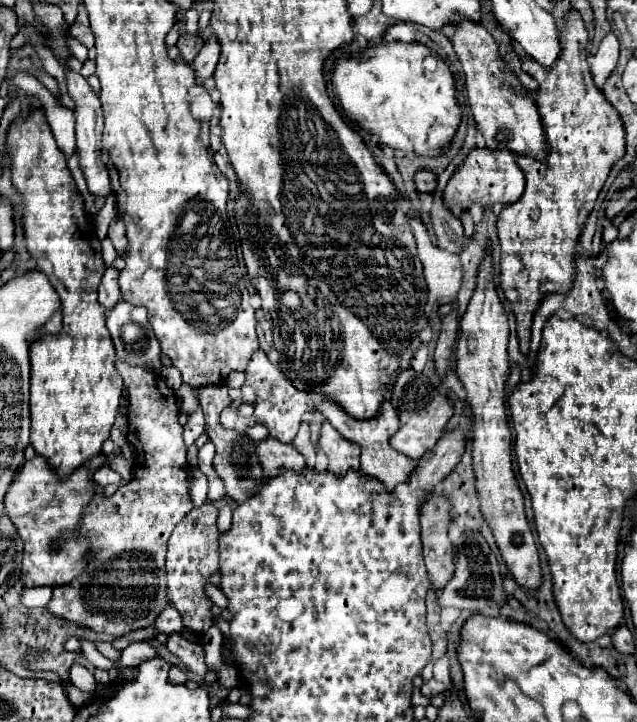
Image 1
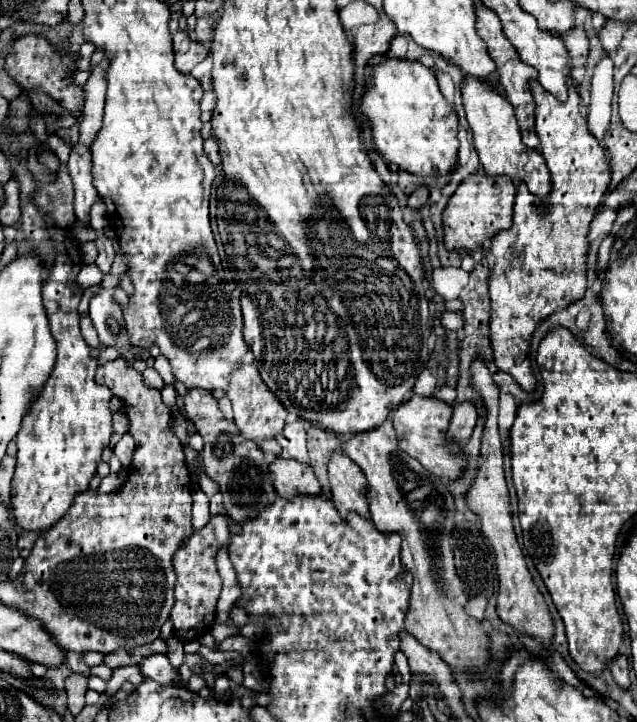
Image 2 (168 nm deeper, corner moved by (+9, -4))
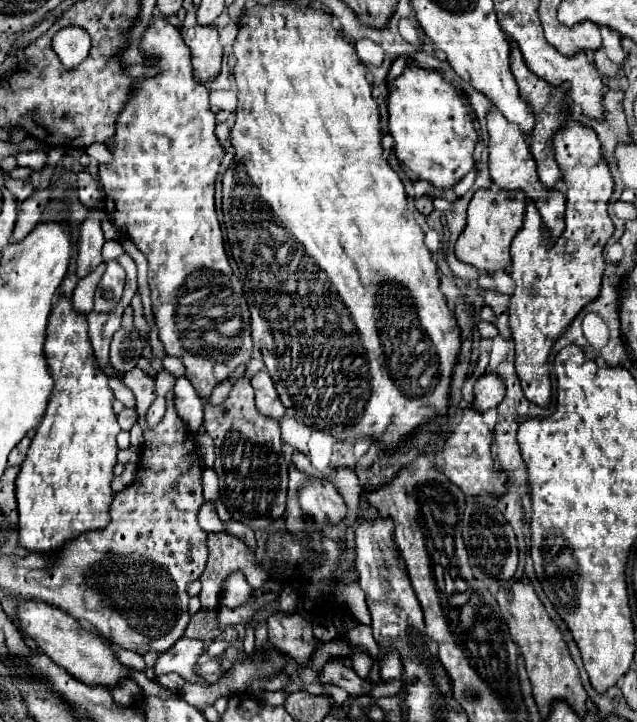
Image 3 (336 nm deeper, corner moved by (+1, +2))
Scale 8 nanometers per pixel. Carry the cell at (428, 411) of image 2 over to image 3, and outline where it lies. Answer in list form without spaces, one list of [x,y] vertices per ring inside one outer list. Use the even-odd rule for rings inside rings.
[[[468,407],[468,409],[464,409],[464,417],[458,423],[456,431],[452,435],[448,435],[444,449],[440,453],[436,453],[432,457],[432,461],[454,485],[458,485],[462,489],[462,493],[466,497],[478,497],[482,493],[486,493],[490,497],[502,497],[502,495],[506,495],[508,475],[494,469],[492,441],[494,441],[494,433],[488,429],[482,415]],[[440,463],[444,463],[444,467],[440,467]]]

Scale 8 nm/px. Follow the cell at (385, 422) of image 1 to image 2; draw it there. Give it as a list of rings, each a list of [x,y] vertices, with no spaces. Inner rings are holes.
[[[390,419],[376,429],[352,435],[342,443],[342,451],[356,461],[366,475],[366,499],[376,529],[402,535],[402,563],[414,577],[410,607],[406,613],[406,631],[428,649],[442,655],[452,669],[482,669],[490,657],[488,633],[484,631],[484,625],[464,609],[468,595],[456,575],[450,547],[454,513],[452,493],[448,489],[444,493],[444,481],[428,473],[416,459],[410,455],[398,455],[398,439]]]

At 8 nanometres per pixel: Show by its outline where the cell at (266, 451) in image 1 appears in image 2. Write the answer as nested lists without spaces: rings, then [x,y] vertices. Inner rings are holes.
[[[274,457],[270,463],[270,475],[274,489],[282,497],[292,497],[294,493],[310,493],[316,495],[322,491],[318,479],[314,477],[314,471],[310,465],[300,463],[296,459],[286,459],[286,457]]]

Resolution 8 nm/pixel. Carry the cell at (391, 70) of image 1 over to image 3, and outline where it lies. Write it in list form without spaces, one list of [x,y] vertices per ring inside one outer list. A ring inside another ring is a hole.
[[[408,65],[406,71],[390,83],[388,113],[390,113],[390,133],[394,137],[396,157],[404,167],[414,171],[414,175],[418,179],[428,181],[430,185],[434,185],[438,189],[452,189],[456,183],[460,183],[472,171],[478,133],[474,129],[468,107],[462,103],[458,91],[454,89],[454,85],[444,81],[444,77],[438,71],[428,73],[422,67]]]

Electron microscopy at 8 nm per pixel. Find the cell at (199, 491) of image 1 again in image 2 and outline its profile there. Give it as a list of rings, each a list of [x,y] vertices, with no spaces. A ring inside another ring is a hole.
[[[196,485],[194,487],[194,505],[192,505],[192,525],[194,529],[200,529],[208,523],[210,511],[208,511],[208,495]]]

